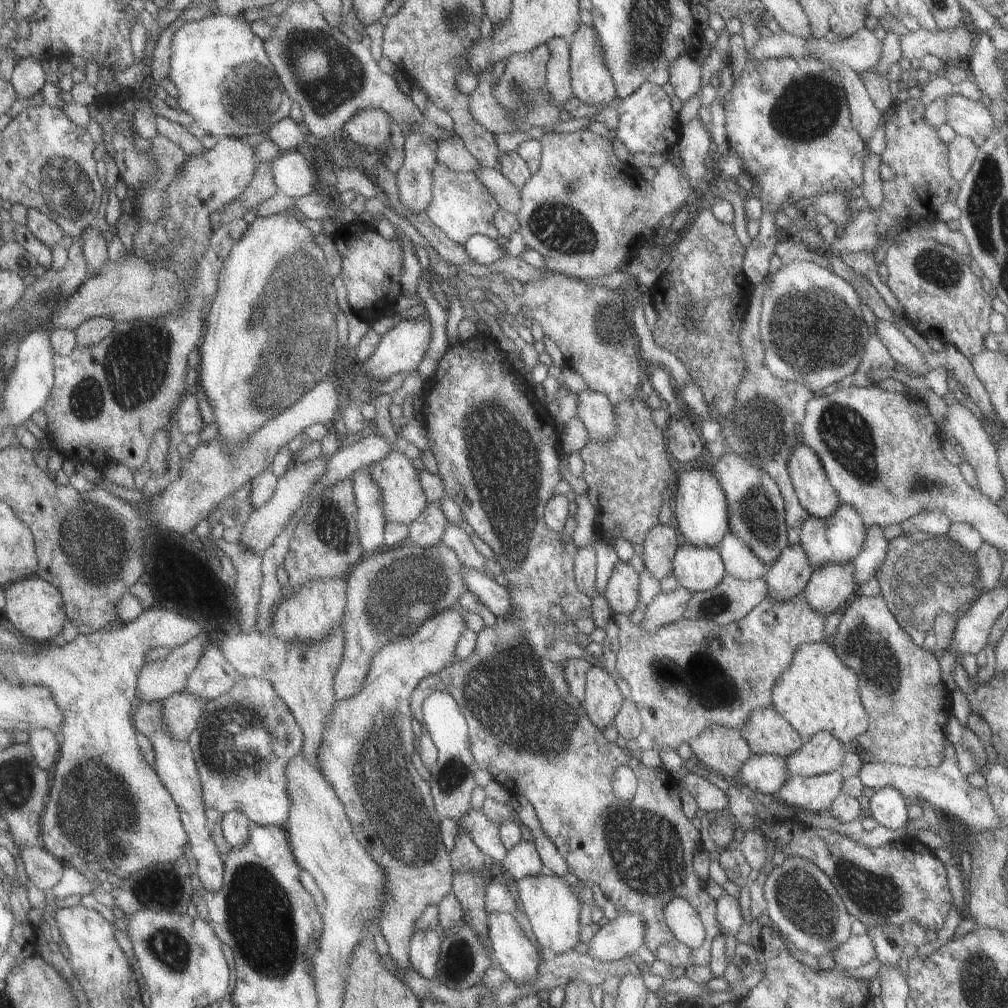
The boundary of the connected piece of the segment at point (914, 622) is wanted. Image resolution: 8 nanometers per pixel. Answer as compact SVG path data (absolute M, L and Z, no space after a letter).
M902 533L889 544L885 563L876 574L880 595L911 641L940 655L950 646L958 619L983 593L979 566L973 554L948 535Z

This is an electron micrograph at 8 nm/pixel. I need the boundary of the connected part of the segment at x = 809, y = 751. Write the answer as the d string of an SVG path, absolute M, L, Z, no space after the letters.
M820 731L804 741L785 761L790 776L813 777L840 769L846 752L844 743L835 739L830 732Z

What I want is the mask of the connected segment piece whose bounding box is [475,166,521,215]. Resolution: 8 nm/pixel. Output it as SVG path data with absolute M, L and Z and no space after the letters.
M481 166L475 173L480 182L492 193L499 208L514 215L521 205L520 189L514 186L503 174L500 174L496 168Z

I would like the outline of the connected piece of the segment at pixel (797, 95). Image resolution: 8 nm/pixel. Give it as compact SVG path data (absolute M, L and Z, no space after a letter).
M774 57L765 58L762 60L750 59L745 63L743 71L739 78L733 82L732 90L725 96L723 101L723 107L725 110L725 127L727 132L728 146L730 150L734 151L744 163L744 170L746 170L750 176L756 178L758 182L758 198L763 206L763 213L760 220L760 233L755 239L752 239L750 246L745 247L745 253L743 256L742 270L746 278L751 284L753 289L759 282L764 281L770 272L770 259L775 254L776 245L779 243L776 239L776 233L780 228L776 227L775 214L778 211L785 211L791 205L795 205L798 200L806 200L807 203L818 195L825 195L826 193L844 189L846 192L853 188L860 187L863 181L863 166L865 163L865 156L868 153L866 142L859 136L858 131L852 126L849 108L847 105L847 98L844 94L842 85L838 75L833 71L823 60L806 57Z

